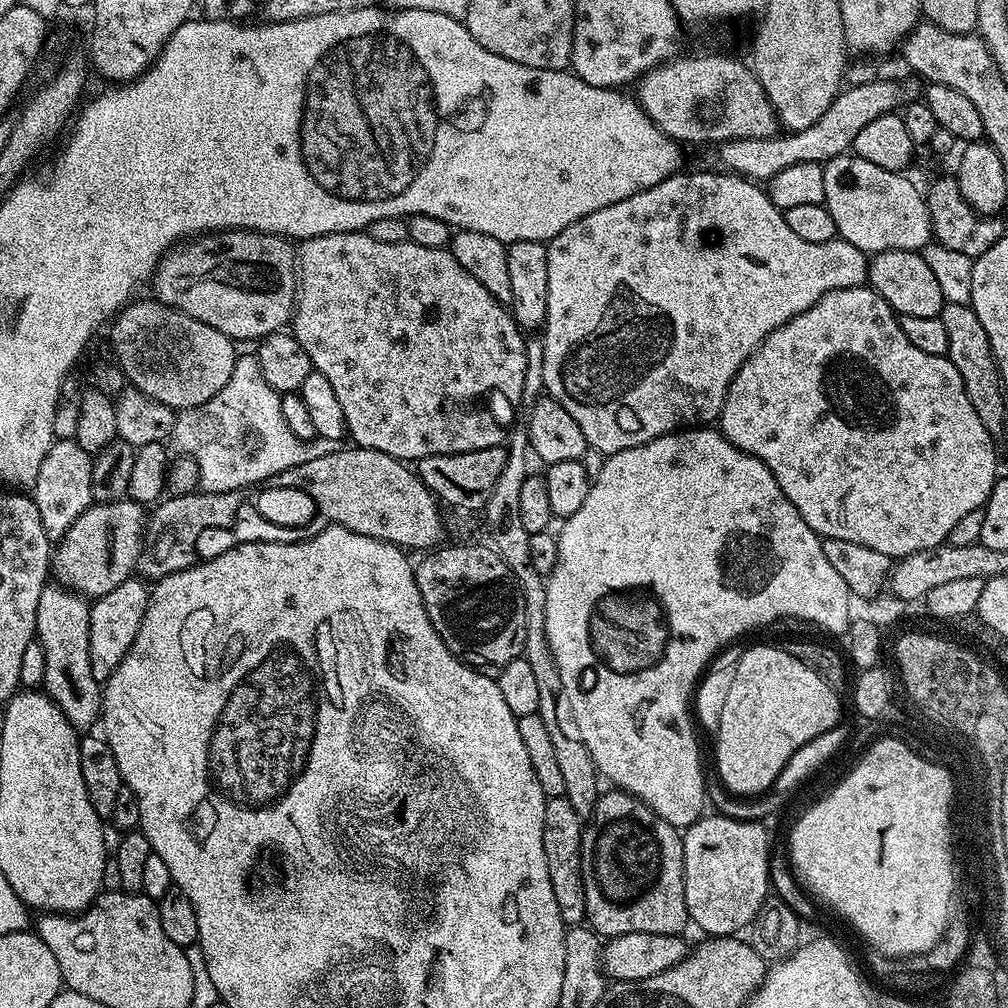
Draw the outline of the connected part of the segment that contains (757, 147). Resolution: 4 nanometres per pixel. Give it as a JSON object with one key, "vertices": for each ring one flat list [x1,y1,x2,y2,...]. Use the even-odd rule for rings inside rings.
{"vertices":[[919,79,912,80,868,80,865,84,856,84,853,88,845,87,830,102,826,114,814,122,814,126,806,126,801,132,777,134,770,138,746,138,745,140,725,140,719,145,716,156,720,159,719,167,725,172,737,176,747,176,749,180,767,182,778,174,778,170,786,170,786,166,794,166,798,162,814,162,824,164,835,156,840,156,851,149,854,138,874,118,882,118,887,112,902,110,907,104,915,104,921,99,922,84]]}

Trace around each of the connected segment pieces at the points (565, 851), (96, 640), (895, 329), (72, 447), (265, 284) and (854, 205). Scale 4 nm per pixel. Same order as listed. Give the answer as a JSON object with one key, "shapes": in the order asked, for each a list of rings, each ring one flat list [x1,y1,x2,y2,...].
{"shapes":[[[564,795,547,797,546,815,542,818,542,842,546,850,546,866,550,870,550,886,554,886,554,898,558,902,558,914,562,914,568,926,580,926,586,920,586,890,580,861,580,839,583,833,582,819,567,798]],[[130,578,122,582,122,586,114,586,110,594,95,597,90,604,90,670,94,670,94,678,106,682,114,670,118,670,118,662,126,658,134,638,138,634,138,626,142,626,142,618,146,614,150,588,143,579]],[[870,286,830,290,818,298,814,306,790,318,790,322,778,326,778,330,769,334,752,351,750,358,746,358,738,374,734,374,720,411,718,430,729,442,738,446,738,450,758,458,768,467,778,486,782,486,782,494,794,502,794,510,802,514,806,526,816,531,817,536,824,540,842,538,842,542,858,542,858,546,870,546,870,550,878,550,878,554,893,558,940,547,962,517,983,509,998,479,993,433,982,426,982,418,978,418,974,406,970,406,970,398,966,394,966,386,962,386,958,370,954,370,947,356,926,354,918,350,918,346,913,346,906,339,906,334,902,334,897,313]],[[53,439,50,450,46,450,46,458,42,458,42,466,38,466,38,478,30,489,32,501,38,506,38,514,42,517,42,526,46,530,49,541,58,542,74,526,74,518,82,514,94,503,91,496,91,472,93,457,82,446,76,444,75,439]],[[239,230,209,232,189,239,167,252,161,258,150,284,156,287,155,299,167,308,190,314,190,318,198,318,198,322,206,322,206,326,222,330,222,334,229,336,233,342,259,342,265,336,281,331,291,321,292,309,296,307,298,256,293,245,282,236]],[[864,164,862,170,864,173,859,176,856,172,840,172,837,176,834,174,826,175,826,194,824,195,824,207,830,210,830,218,834,218,834,226,836,227,836,234,839,239,850,242,854,246,858,246,858,250,862,250,866,254,875,254,878,252,885,252,886,250,906,250,907,252,920,252,933,239,932,223,930,222,930,210,928,209,928,201,925,193,920,192,907,180,907,175,891,172,890,170,882,170,882,166,874,166,873,164]]]}

